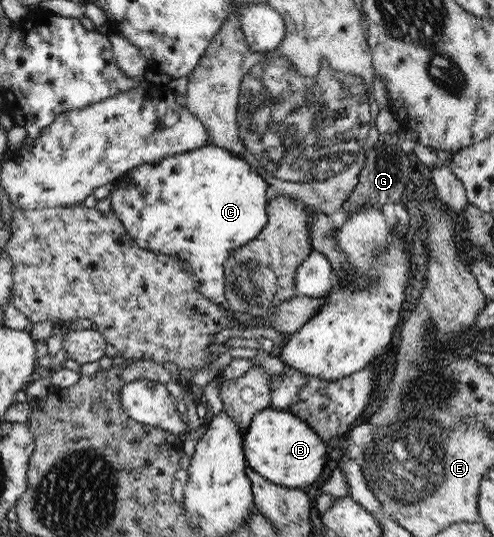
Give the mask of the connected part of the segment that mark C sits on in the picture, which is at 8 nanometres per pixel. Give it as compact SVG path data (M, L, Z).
M213 144L199 148L199 150L183 152L183 154L173 155L168 158L163 158L161 161L154 164L143 164L139 167L134 167L127 171L121 179L121 188L110 191L110 200L114 214L124 223L128 234L136 239L139 247L145 251L159 253L161 255L171 255L177 259L183 260L188 265L190 276L196 281L198 290L209 299L212 299L218 304L226 301L226 276L224 262L234 250L239 250L241 246L247 246L247 243L253 242L258 234L261 234L267 225L267 183L253 171L253 165L249 162L245 163L243 158L233 157L225 148L217 147Z

